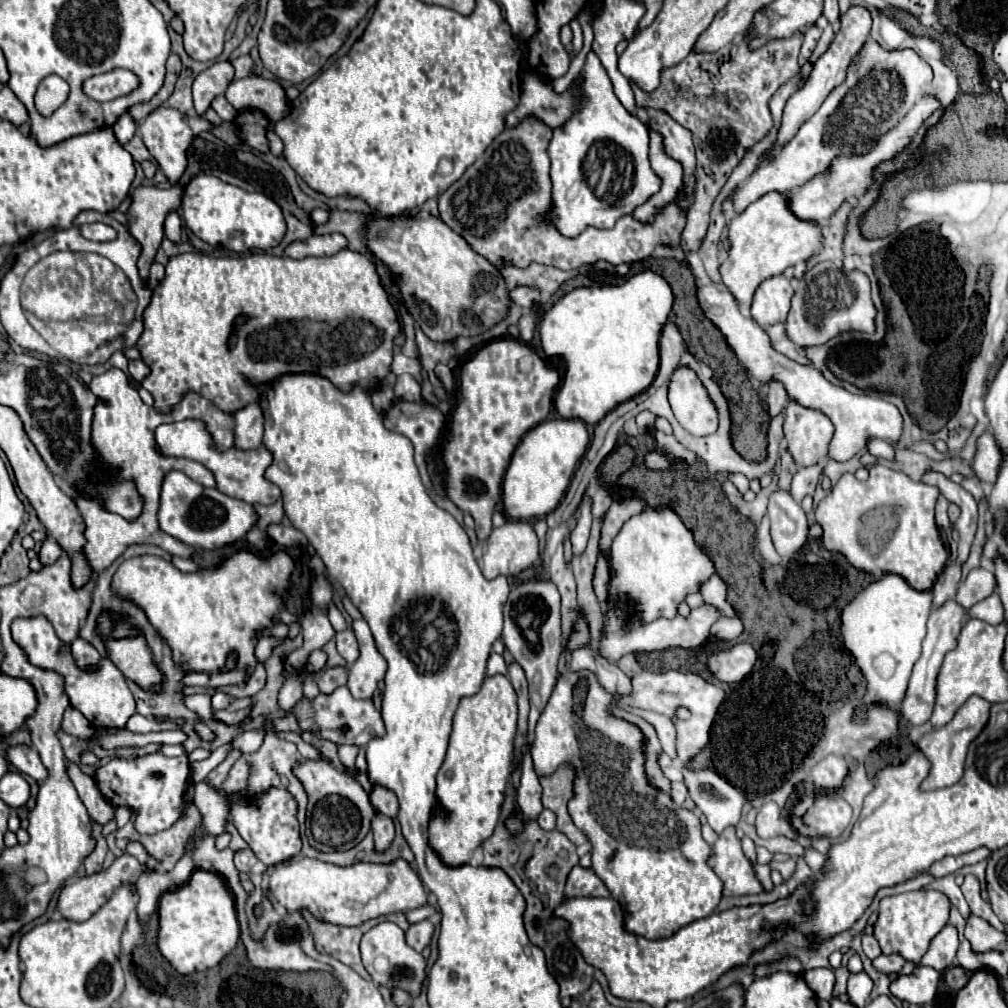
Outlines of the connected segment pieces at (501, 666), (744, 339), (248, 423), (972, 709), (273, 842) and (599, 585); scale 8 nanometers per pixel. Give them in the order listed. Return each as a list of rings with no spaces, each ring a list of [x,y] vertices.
[[[490,653],[490,659],[488,659],[488,669],[486,669],[486,675],[506,675],[508,673],[508,667],[502,659],[502,655],[498,653]]]
[[[716,283],[700,285],[696,289],[696,297],[698,297],[698,303],[702,307],[702,313],[726,337],[726,343],[736,353],[736,359],[738,359],[746,376],[750,379],[756,379],[758,383],[764,383],[764,385],[768,385],[772,381],[782,383],[788,399],[796,401],[798,405],[802,405],[806,409],[814,409],[814,411],[824,413],[834,423],[834,437],[828,445],[828,457],[830,459],[840,461],[840,463],[848,461],[858,451],[862,451],[866,447],[866,441],[872,437],[878,437],[878,439],[884,439],[890,443],[898,441],[898,437],[902,433],[902,417],[894,405],[890,405],[888,401],[882,401],[878,397],[854,395],[846,389],[838,389],[838,387],[830,385],[822,377],[822,373],[818,373],[814,367],[800,365],[800,363],[790,361],[784,355],[776,353],[770,347],[770,339],[768,339],[766,331],[750,315],[744,315],[738,309],[734,297],[728,291],[720,291]]]
[[[258,403],[248,405],[246,409],[240,409],[234,413],[236,421],[236,445],[238,449],[256,449],[262,445],[264,435],[264,413]]]
[[[970,697],[954,715],[954,719],[950,723],[946,723],[940,729],[932,729],[930,733],[924,733],[918,741],[918,749],[926,755],[926,759],[930,761],[930,773],[924,779],[924,783],[920,785],[922,791],[930,791],[930,789],[940,789],[940,787],[948,787],[954,785],[962,779],[964,773],[964,759],[966,759],[966,751],[968,745],[972,743],[972,739],[984,729],[986,721],[990,715],[990,703],[982,701],[980,697]]]
[[[270,787],[258,797],[250,797],[250,801],[232,801],[228,809],[228,821],[236,825],[242,839],[248,843],[248,847],[256,853],[256,857],[268,865],[280,865],[302,849],[300,839],[300,825],[298,825],[298,803],[286,789]]]
[[[598,555],[598,565],[596,565],[596,577],[594,577],[594,583],[596,583],[596,593],[598,593],[598,599],[606,599],[608,597],[608,581],[610,581],[610,573],[608,573],[608,567],[606,567],[606,559],[602,555]]]

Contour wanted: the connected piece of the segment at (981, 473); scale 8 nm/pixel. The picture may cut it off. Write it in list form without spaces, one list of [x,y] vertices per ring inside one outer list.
[[[984,431],[976,441],[976,455],[972,469],[980,481],[996,483],[1002,465],[1002,449],[998,447],[992,431]]]

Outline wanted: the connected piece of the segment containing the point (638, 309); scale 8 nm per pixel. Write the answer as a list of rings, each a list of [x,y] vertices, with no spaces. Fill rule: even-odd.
[[[644,271],[616,287],[578,287],[540,317],[535,312],[520,317],[518,329],[523,341],[530,343],[534,329],[538,329],[544,353],[560,357],[564,363],[564,379],[554,401],[562,417],[596,425],[616,405],[650,387],[658,371],[658,339],[672,299],[666,281]]]

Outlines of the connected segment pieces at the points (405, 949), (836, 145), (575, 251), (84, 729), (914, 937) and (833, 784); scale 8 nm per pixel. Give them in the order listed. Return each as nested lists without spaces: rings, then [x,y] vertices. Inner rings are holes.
[[[382,921],[376,927],[372,927],[360,941],[360,955],[362,955],[362,963],[364,963],[366,971],[372,975],[372,979],[376,983],[380,983],[388,989],[390,989],[390,985],[406,985],[406,989],[410,989],[410,993],[414,993],[414,997],[420,993],[426,961],[418,951],[414,951],[406,943],[404,931],[396,923]]]
[[[868,41],[866,49],[858,55],[858,61],[850,65],[846,81],[826,97],[820,109],[800,127],[782,151],[778,149],[772,159],[762,163],[732,191],[730,203],[734,213],[742,213],[750,203],[770,191],[790,193],[802,187],[810,177],[824,173],[830,161],[842,153],[866,153],[878,137],[888,133],[902,117],[906,117],[930,81],[930,65],[926,65],[926,61],[922,61],[912,49],[886,53],[884,49],[878,49],[874,41]]]
[[[534,117],[524,119],[514,129],[504,129],[490,143],[486,153],[466,169],[458,181],[440,193],[440,219],[498,269],[508,265],[528,267],[536,261],[570,271],[580,265],[594,265],[596,261],[608,261],[612,265],[642,261],[660,245],[680,249],[686,213],[676,205],[676,199],[662,207],[652,223],[622,217],[608,231],[590,227],[574,239],[562,237],[550,223],[546,223],[544,217],[550,211],[550,159],[546,157],[550,133],[552,129]]]
[[[68,707],[64,711],[64,719],[62,719],[62,731],[66,731],[68,735],[74,735],[82,741],[88,741],[94,735],[94,729],[90,727],[90,723],[86,721],[86,717],[82,717],[82,713],[78,713],[74,707]]]
[[[908,891],[880,899],[878,919],[874,923],[874,937],[884,955],[900,955],[906,961],[918,965],[922,955],[928,951],[930,941],[946,925],[950,901],[940,891]]]
[[[828,755],[816,767],[810,769],[810,777],[814,785],[822,789],[838,789],[846,775],[848,775],[848,763],[846,759],[836,755]]]

